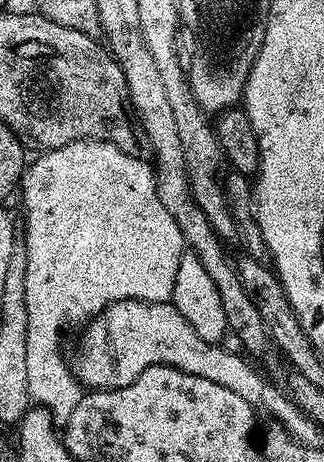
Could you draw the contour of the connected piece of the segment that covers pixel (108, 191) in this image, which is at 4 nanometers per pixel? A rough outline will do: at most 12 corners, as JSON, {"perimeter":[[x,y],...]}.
{"perimeter":[[81,139],[22,172],[27,396],[109,303],[173,300],[182,234],[149,162]]}

